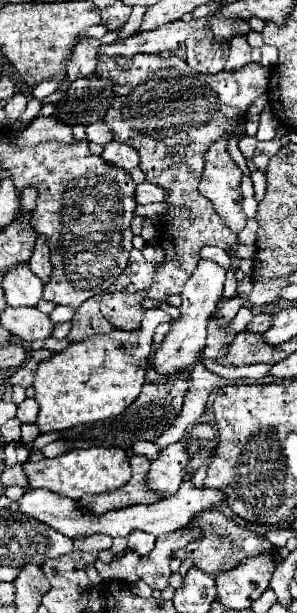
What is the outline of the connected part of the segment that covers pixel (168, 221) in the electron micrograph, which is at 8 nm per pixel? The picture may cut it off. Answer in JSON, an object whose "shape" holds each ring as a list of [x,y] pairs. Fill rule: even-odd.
{"shape":[[[135,54],[131,58],[111,58],[111,56],[99,58],[93,78],[113,80],[113,84],[115,84],[113,86],[115,100],[111,102],[103,120],[111,126],[115,142],[123,142],[139,152],[139,168],[143,170],[145,180],[167,190],[165,204],[169,206],[169,210],[163,214],[161,234],[159,234],[159,246],[165,252],[165,260],[163,260],[163,264],[155,264],[155,278],[153,278],[151,288],[139,290],[133,294],[109,292],[101,298],[101,314],[117,330],[135,332],[141,328],[141,320],[143,320],[143,312],[145,312],[145,308],[141,306],[143,300],[163,302],[171,294],[181,294],[183,284],[187,282],[187,278],[193,274],[197,262],[201,260],[199,252],[203,246],[219,246],[237,258],[253,258],[255,256],[257,246],[239,244],[237,236],[221,222],[221,218],[215,214],[211,202],[199,194],[197,186],[199,186],[201,174],[203,174],[205,150],[211,146],[211,142],[215,142],[215,138],[219,138],[235,128],[239,118],[245,116],[245,110],[249,108],[249,104],[267,90],[269,76],[271,74],[267,68],[263,68],[257,62],[251,62],[235,72],[229,72],[227,84],[211,84],[211,76],[203,76],[199,72],[189,72],[189,78],[187,78],[187,62],[183,62],[183,58],[179,58],[179,56],[163,58],[159,54]]]}

